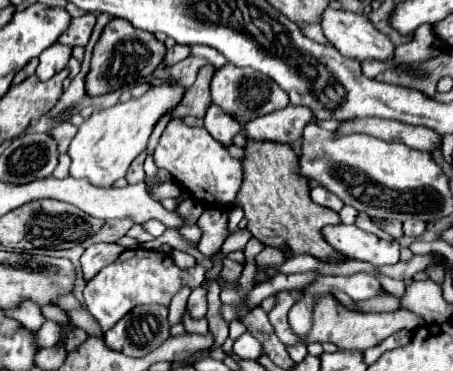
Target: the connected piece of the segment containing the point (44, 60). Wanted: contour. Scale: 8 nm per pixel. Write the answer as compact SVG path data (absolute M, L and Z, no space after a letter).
M56 42L56 46L50 46L40 54L40 64L36 68L36 76L40 80L50 80L56 72L64 70L68 66L68 60L72 56L72 48Z

